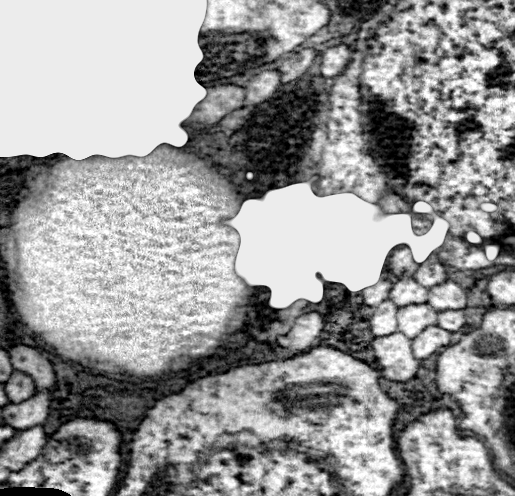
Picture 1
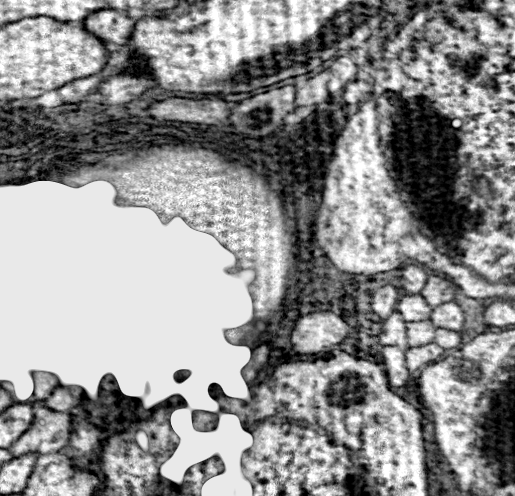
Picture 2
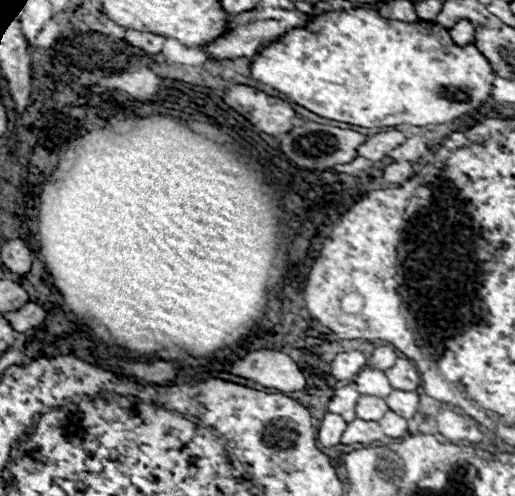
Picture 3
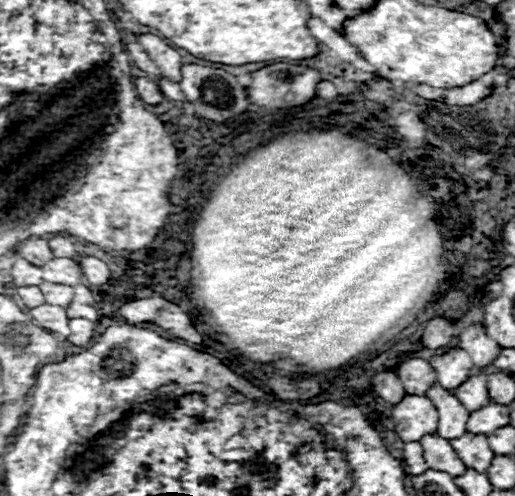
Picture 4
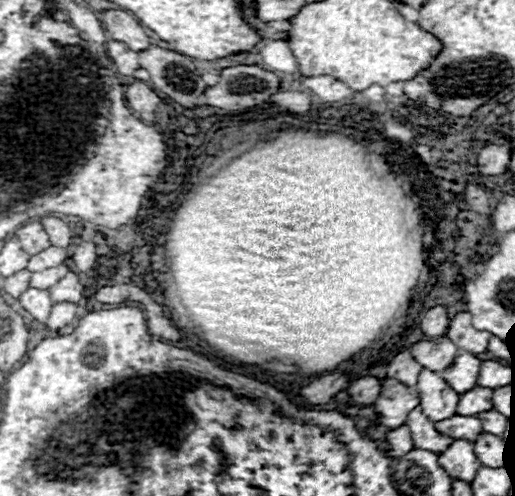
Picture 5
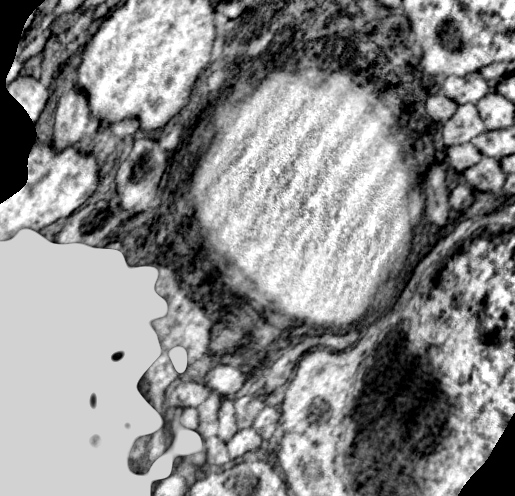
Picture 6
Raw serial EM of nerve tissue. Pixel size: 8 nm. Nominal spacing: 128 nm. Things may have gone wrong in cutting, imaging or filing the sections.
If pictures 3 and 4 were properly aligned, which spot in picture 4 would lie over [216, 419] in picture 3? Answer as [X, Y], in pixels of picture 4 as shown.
[184, 386]

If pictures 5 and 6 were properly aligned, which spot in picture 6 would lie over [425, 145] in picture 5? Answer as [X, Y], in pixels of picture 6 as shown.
[289, 22]

